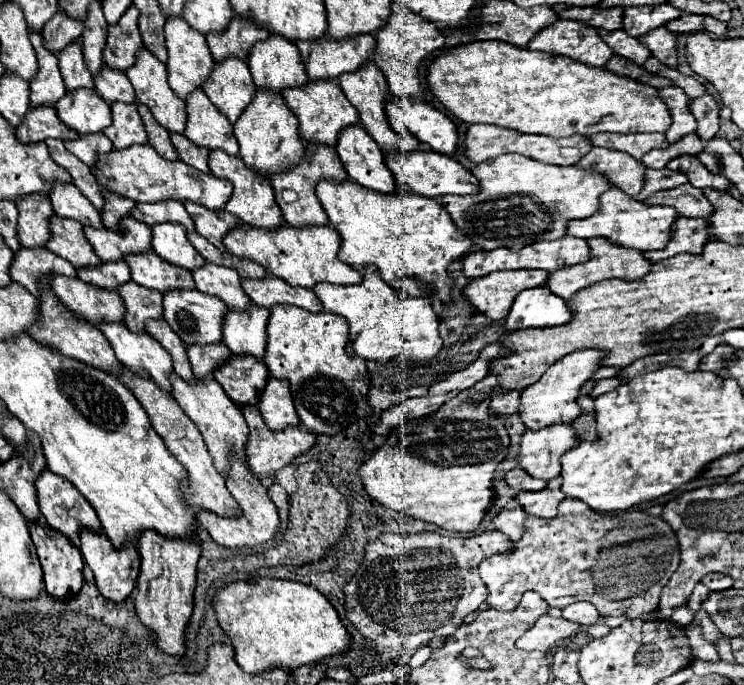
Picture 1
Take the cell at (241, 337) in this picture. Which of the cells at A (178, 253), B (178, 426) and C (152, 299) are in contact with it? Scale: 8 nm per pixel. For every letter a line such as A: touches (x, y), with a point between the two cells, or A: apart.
A: apart
B: apart
C: apart

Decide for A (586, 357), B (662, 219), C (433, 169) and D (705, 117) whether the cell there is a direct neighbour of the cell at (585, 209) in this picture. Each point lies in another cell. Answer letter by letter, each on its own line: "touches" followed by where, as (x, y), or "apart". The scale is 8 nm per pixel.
A: apart
B: touches (588, 216)
C: touches (466, 195)
D: apart

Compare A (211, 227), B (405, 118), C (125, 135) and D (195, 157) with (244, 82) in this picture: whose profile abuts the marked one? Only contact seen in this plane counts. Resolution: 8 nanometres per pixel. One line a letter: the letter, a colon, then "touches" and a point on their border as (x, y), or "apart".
A: apart
B: apart
C: apart
D: apart

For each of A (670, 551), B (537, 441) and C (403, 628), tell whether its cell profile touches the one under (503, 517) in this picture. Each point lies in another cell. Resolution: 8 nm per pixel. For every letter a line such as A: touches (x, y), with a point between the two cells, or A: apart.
A: touches (523, 529)
B: apart
C: touches (505, 534)

